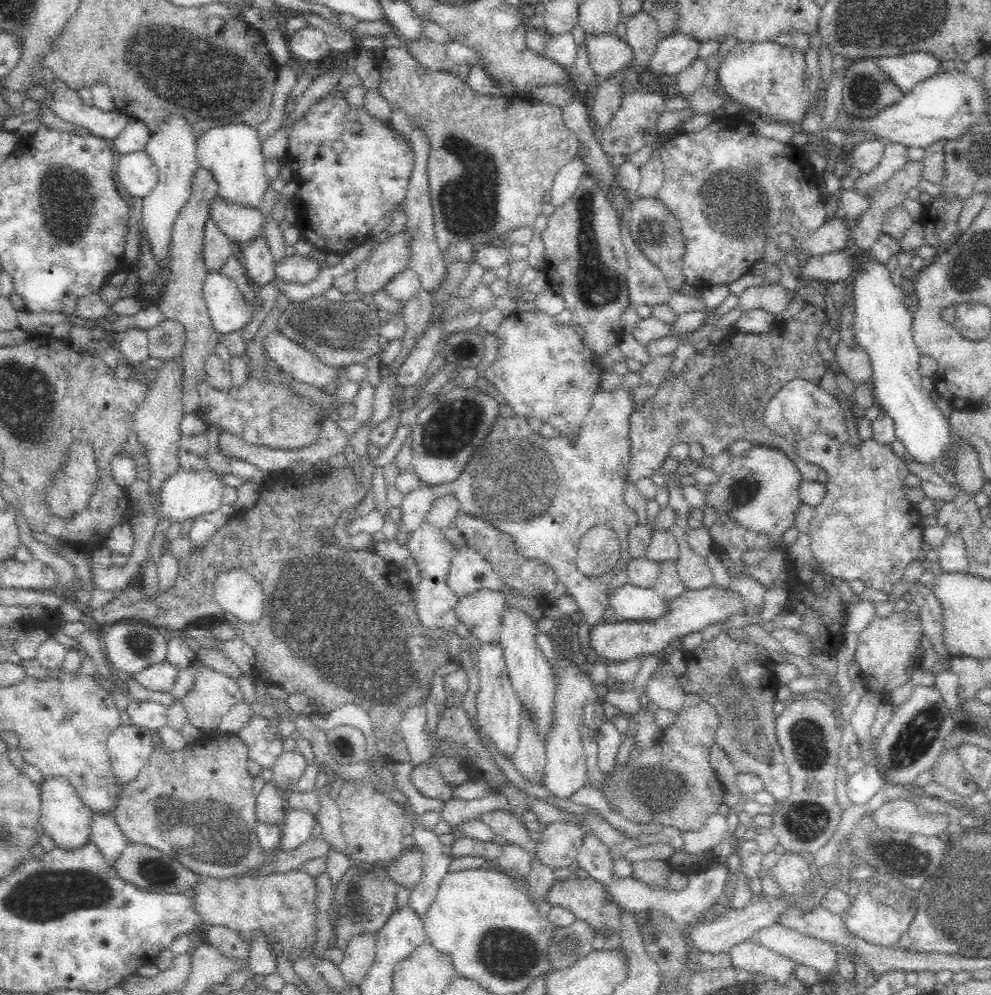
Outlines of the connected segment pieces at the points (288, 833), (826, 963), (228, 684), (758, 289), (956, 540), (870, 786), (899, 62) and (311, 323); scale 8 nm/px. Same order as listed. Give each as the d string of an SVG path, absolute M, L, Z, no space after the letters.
M286 807L279 848L294 852L302 844L309 842L312 828L316 826L316 818L317 816L308 809Z
M780 923L758 930L755 940L797 965L815 968L824 979L835 976L840 949L829 942L810 938Z
M202 664L198 669L198 673L190 690L179 699L179 701L187 712L189 722L204 732L212 729L216 730L222 717L226 715L235 704L244 700L239 683L236 682L234 678Z
M780 283L762 284L748 287L740 293L738 306L742 312L762 309L776 316L782 314L794 298L793 291L784 288Z
M948 533L936 551L943 573L966 573L969 570L965 542L960 535Z
M864 765L847 778L846 791L851 805L867 804L878 790L886 785L883 774L876 766Z
M924 51L900 56L874 56L872 60L903 93L910 92L919 82L944 70L938 58Z
M319 295L310 297L304 302L291 302L284 307L283 311L277 316L277 329L297 345L302 345L306 350L314 353L320 363L332 369L345 368L346 366L355 365L363 366L369 358L380 352L380 348L386 346L386 340L377 336L377 330L380 328L377 309L370 308L362 300L355 299L351 302L332 302L326 300L324 296Z

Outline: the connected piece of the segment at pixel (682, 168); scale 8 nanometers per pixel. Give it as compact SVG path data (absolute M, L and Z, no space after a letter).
M720 115L714 124L694 133L676 133L657 149L665 167L665 181L657 190L656 197L680 221L686 239L682 268L685 282L699 290L713 284L730 284L750 273L752 266L764 256L767 228L776 226L788 210L808 230L816 230L826 222L826 201L819 192L820 179L808 162L804 147L764 137L754 126L737 117L735 120L736 127L727 130L724 116Z

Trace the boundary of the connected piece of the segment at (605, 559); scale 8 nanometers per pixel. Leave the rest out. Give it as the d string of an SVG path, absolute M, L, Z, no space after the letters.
M594 524L582 535L574 562L587 577L601 577L609 573L620 558L618 533L606 524Z

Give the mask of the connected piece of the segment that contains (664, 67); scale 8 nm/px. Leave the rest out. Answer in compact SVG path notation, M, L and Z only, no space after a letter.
M670 35L663 38L649 69L659 74L674 76L686 70L696 60L700 44L684 35Z

